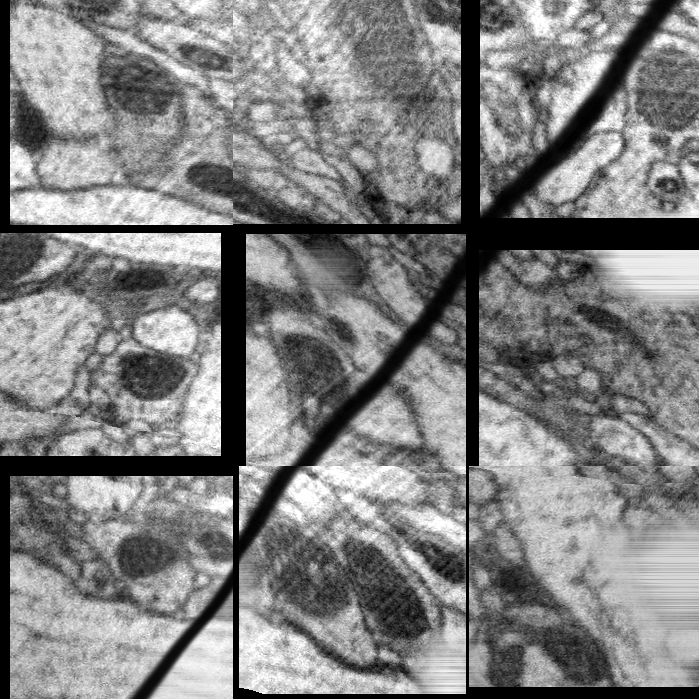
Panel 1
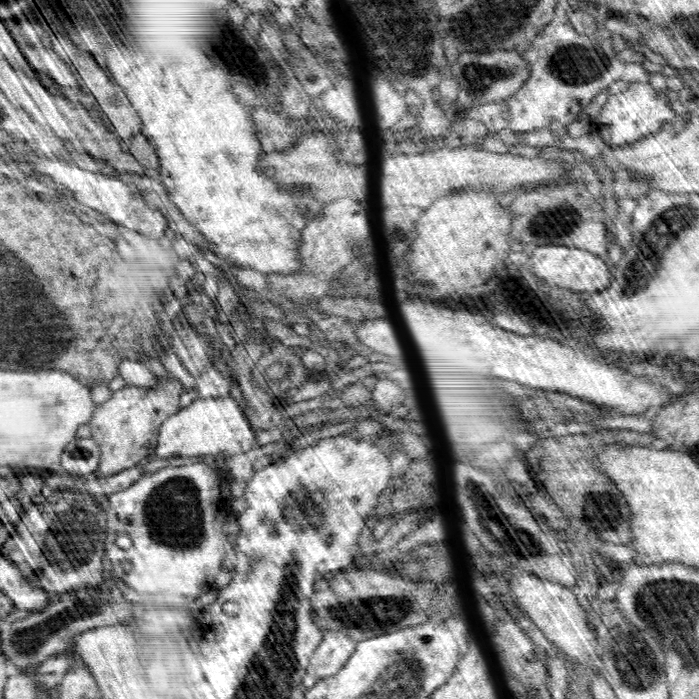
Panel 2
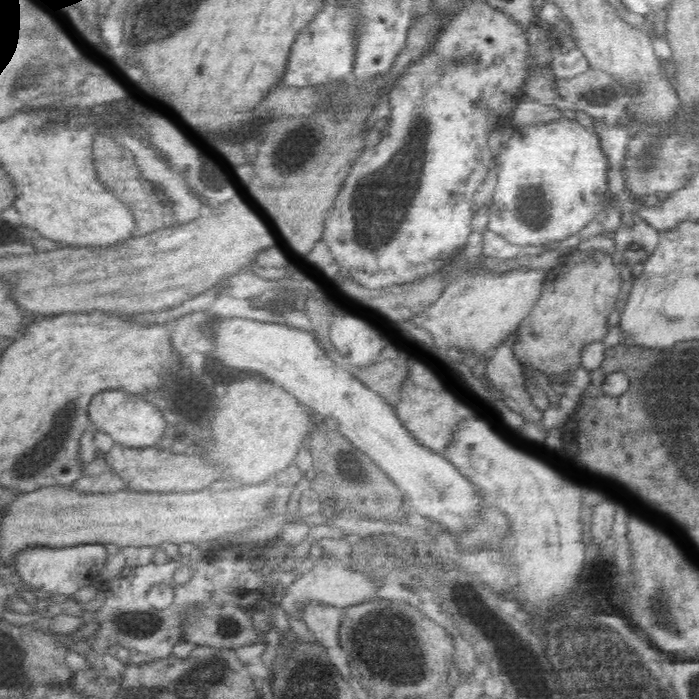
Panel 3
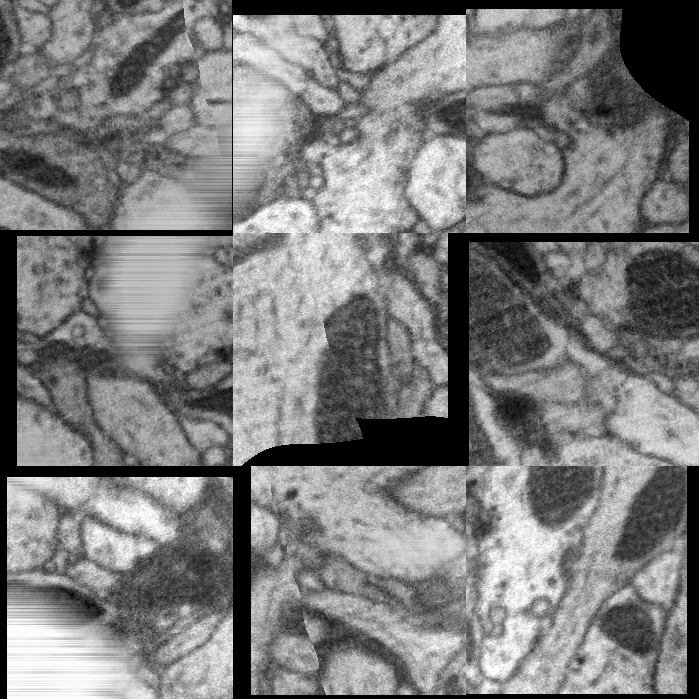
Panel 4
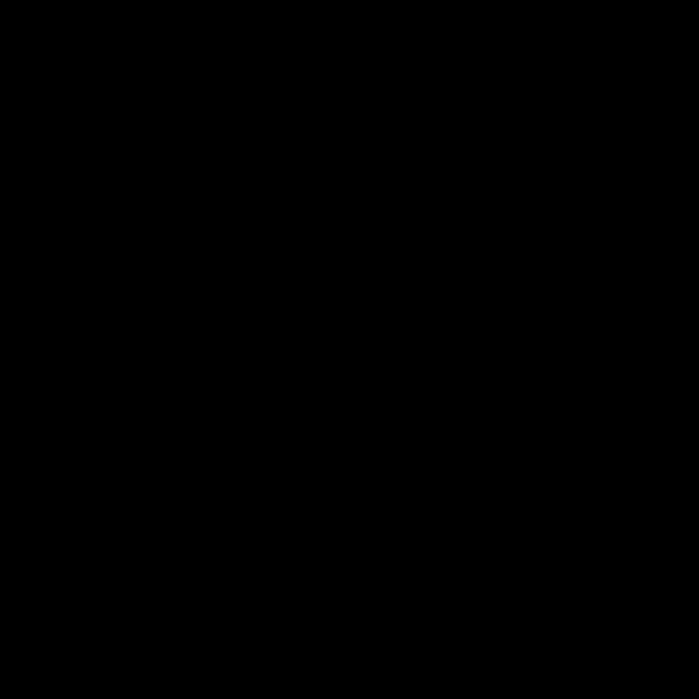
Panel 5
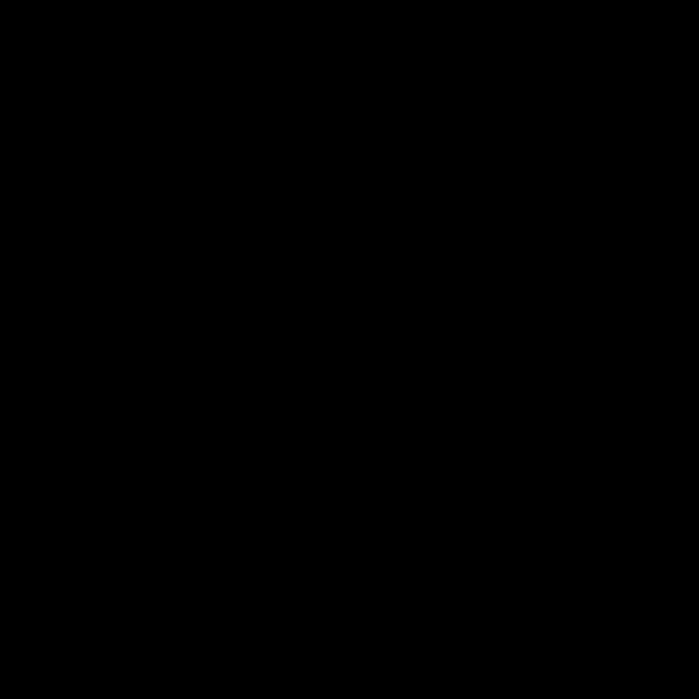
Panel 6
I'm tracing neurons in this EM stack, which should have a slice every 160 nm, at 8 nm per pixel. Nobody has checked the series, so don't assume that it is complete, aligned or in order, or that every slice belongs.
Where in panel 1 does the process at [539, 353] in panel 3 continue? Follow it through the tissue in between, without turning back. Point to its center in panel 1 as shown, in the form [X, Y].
[673, 82]

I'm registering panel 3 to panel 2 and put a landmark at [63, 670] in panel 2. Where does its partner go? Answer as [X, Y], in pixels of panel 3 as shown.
[657, 20]

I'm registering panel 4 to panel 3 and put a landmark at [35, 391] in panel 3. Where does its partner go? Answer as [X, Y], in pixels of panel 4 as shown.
[607, 161]

